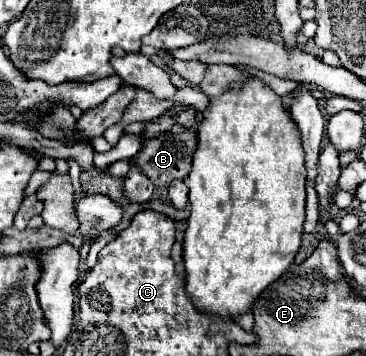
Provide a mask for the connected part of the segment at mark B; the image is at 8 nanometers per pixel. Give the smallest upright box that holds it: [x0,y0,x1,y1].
[135,127,197,187]

